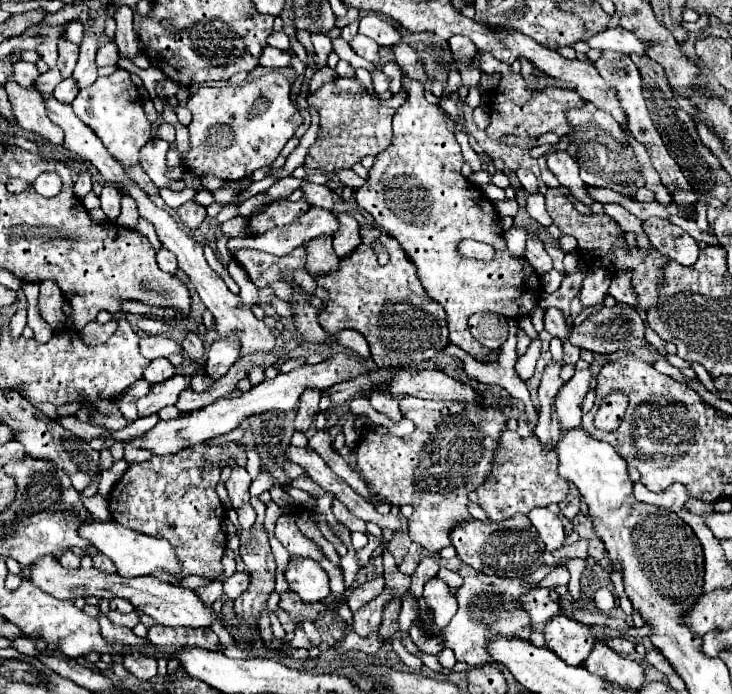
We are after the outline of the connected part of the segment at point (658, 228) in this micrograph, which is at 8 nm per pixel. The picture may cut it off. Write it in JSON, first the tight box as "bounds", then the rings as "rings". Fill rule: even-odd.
{"bounds":[644,218,700,266],"rings":[[[648,218],[644,232],[660,254],[676,260],[678,264],[690,266],[698,260],[700,248],[696,240],[686,230],[670,224],[666,218]]]}

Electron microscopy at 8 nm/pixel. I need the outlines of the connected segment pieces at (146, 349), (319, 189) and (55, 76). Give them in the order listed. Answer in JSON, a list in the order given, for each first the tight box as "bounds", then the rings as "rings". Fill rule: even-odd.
[{"bounds":[140,334,182,360],"rings":[[[142,334],[142,338],[140,338],[140,352],[142,352],[142,356],[154,360],[154,358],[162,358],[162,356],[170,356],[170,354],[182,352],[182,344],[172,340],[172,338]]]},{"bounds":[302,182,334,212],"rings":[[[306,182],[306,184],[302,184],[302,192],[304,192],[304,200],[308,200],[308,204],[318,206],[318,208],[324,208],[328,212],[334,212],[332,190],[328,186]]]},{"bounds":[38,68,62,94],"rings":[[[52,68],[52,70],[48,70],[46,74],[40,74],[38,78],[40,78],[40,80],[38,80],[38,82],[40,82],[40,92],[44,92],[44,94],[52,94],[54,86],[62,80],[58,68]]]}]

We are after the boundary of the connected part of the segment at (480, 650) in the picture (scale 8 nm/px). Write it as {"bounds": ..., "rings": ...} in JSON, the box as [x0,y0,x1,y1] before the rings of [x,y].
{"bounds":[422,562,540,666],"rings":[[[460,562],[458,574],[462,576],[464,584],[456,590],[456,600],[458,600],[458,612],[450,620],[446,628],[440,628],[430,610],[422,612],[422,628],[436,636],[442,638],[444,646],[454,650],[458,662],[466,662],[470,666],[484,666],[484,664],[496,664],[488,656],[488,636],[518,636],[520,630],[532,628],[530,614],[524,610],[520,596],[528,594],[534,588],[540,586],[526,586],[522,578],[498,578],[498,576],[486,576],[482,572],[476,572],[472,566]]]}

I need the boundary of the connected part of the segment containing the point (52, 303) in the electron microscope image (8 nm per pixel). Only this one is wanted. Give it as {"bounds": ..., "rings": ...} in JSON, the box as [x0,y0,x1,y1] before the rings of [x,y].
{"bounds":[40,280,66,328],"rings":[[[44,280],[40,284],[40,312],[42,318],[50,324],[50,328],[60,328],[66,324],[66,316],[62,312],[64,296],[54,280]]]}

